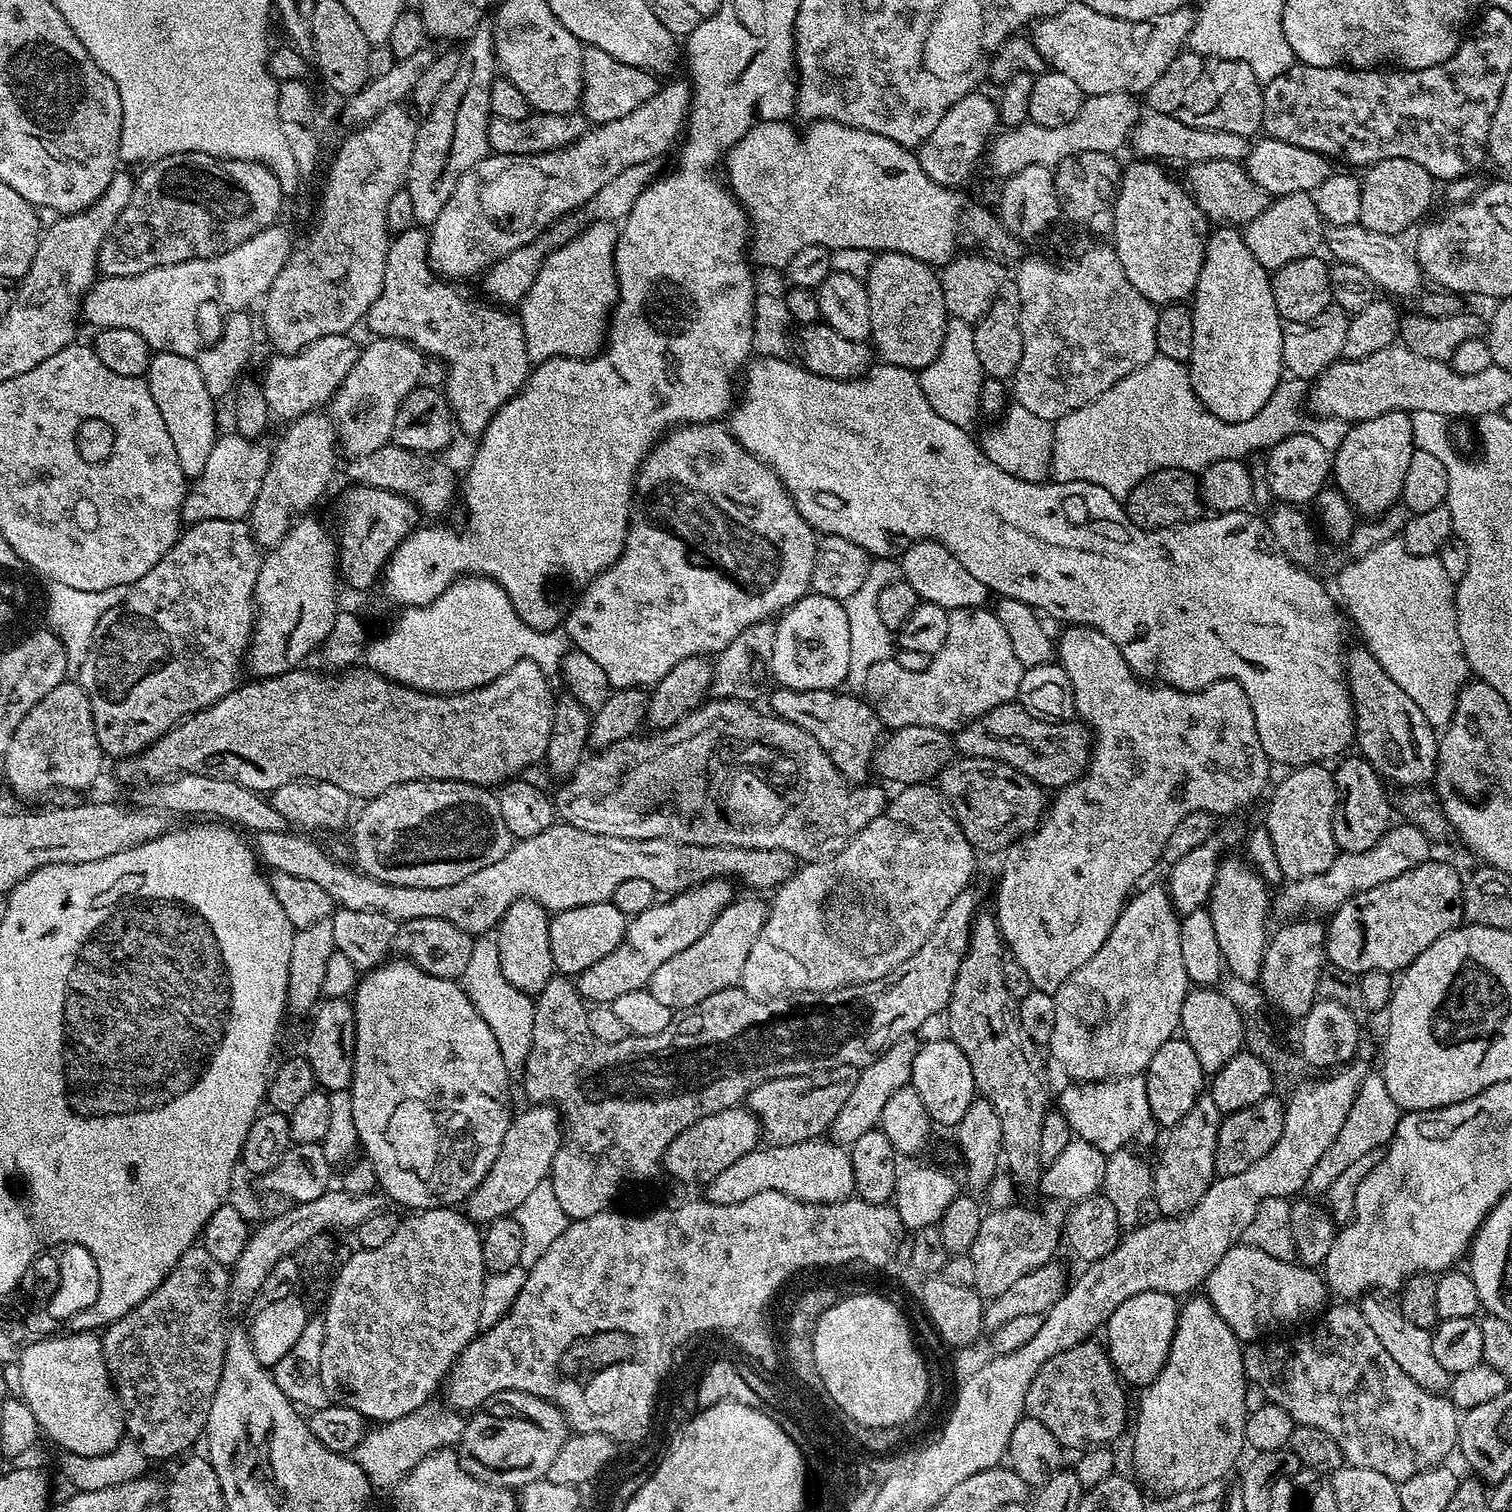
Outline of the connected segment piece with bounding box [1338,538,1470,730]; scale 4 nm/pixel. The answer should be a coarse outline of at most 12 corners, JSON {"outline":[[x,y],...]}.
{"outline":[[1439,555],[1338,576],[1363,645],[1437,730],[1470,676]]}

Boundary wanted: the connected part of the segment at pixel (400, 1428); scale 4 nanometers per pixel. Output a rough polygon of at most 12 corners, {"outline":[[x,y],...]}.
{"outline":[[425,1406],[377,1423],[356,1447],[373,1489],[395,1488],[459,1445],[465,1417]]}

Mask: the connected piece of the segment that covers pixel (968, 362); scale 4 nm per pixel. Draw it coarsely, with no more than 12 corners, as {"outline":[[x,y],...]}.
{"outline":[[949,319],[918,372],[926,402],[971,429],[985,379],[974,327]]}

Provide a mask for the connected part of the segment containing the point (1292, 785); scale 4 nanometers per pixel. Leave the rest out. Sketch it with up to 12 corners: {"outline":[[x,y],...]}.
{"outline":[[1301,764],[1263,827],[1285,881],[1334,862],[1336,777]]}

